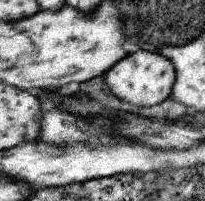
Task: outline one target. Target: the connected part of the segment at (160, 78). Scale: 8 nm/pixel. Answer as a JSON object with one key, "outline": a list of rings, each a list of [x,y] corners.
{"outline":[[[136,50],[134,54],[128,54],[126,58],[122,58],[122,62],[118,62],[118,66],[104,74],[104,84],[112,92],[112,96],[122,104],[130,104],[136,108],[150,108],[162,104],[168,96],[172,96],[174,82],[176,82],[174,64],[162,54],[146,50]]]}

